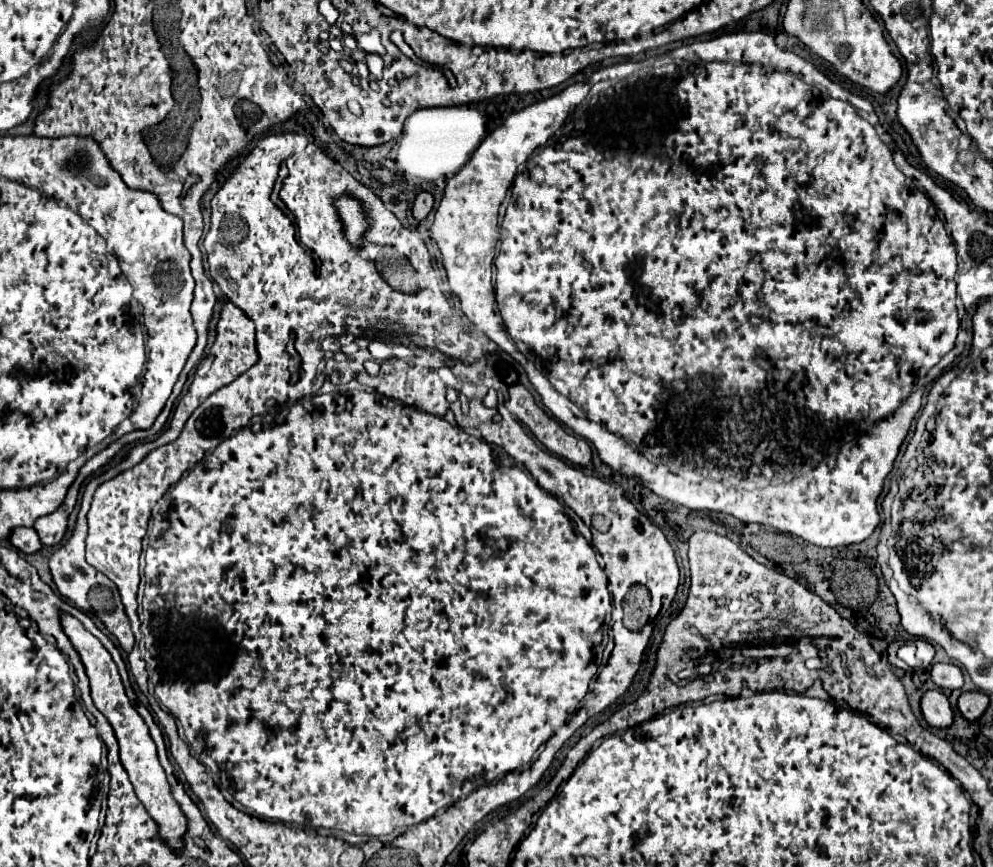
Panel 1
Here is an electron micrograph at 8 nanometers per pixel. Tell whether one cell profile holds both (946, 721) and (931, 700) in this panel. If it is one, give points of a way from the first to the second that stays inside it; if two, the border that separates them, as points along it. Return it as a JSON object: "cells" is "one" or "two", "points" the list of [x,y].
{"cells":"one","points":[[944,713]]}

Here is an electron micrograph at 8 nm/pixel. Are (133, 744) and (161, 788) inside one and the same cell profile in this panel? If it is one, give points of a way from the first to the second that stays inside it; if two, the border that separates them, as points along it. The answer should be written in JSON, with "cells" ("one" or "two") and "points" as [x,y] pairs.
{"cells":"one","points":[[140,749]]}

